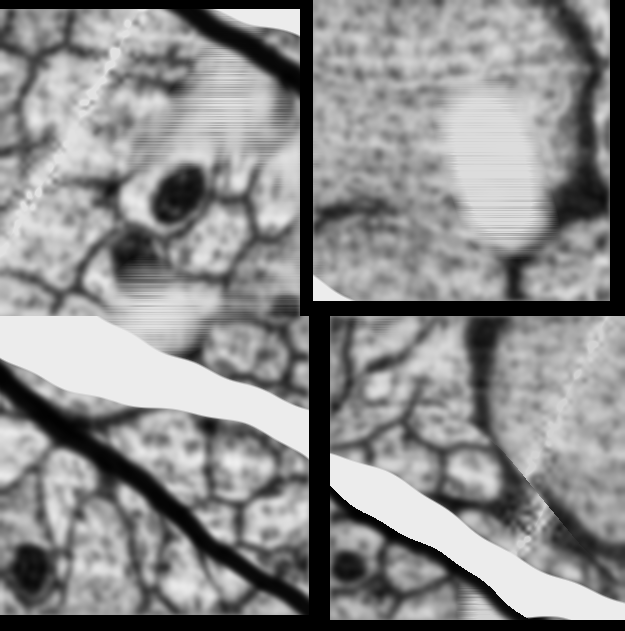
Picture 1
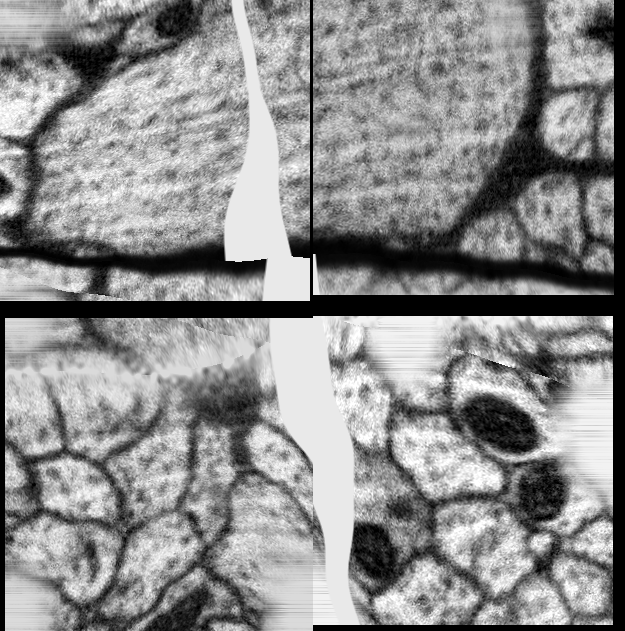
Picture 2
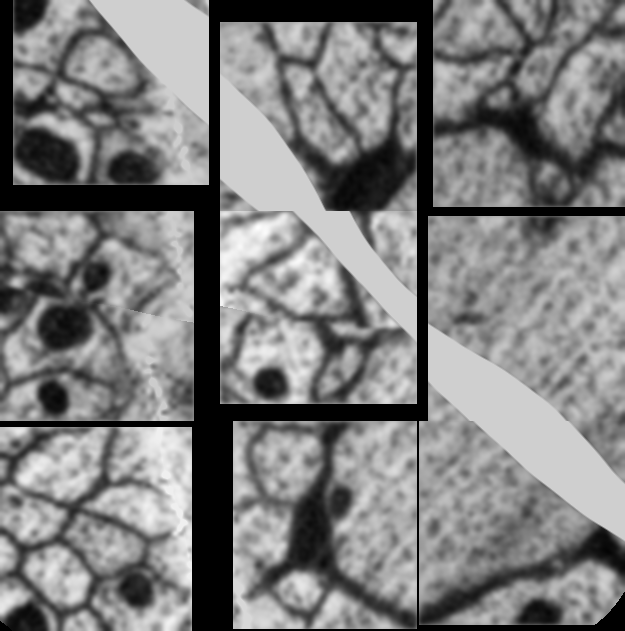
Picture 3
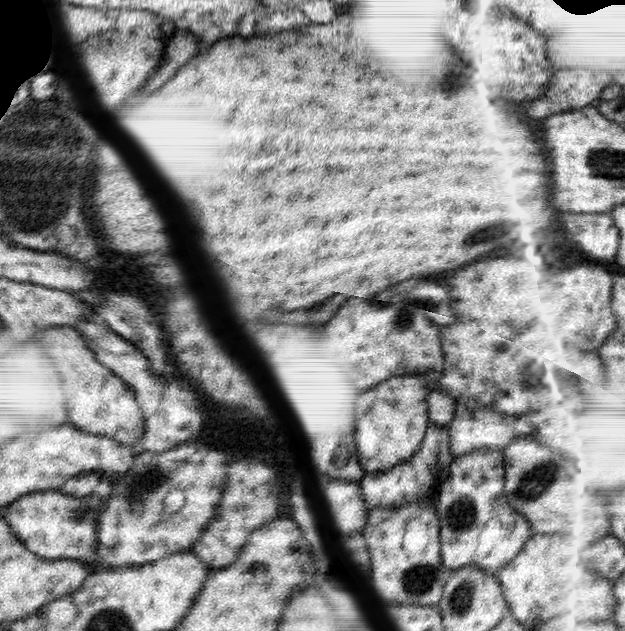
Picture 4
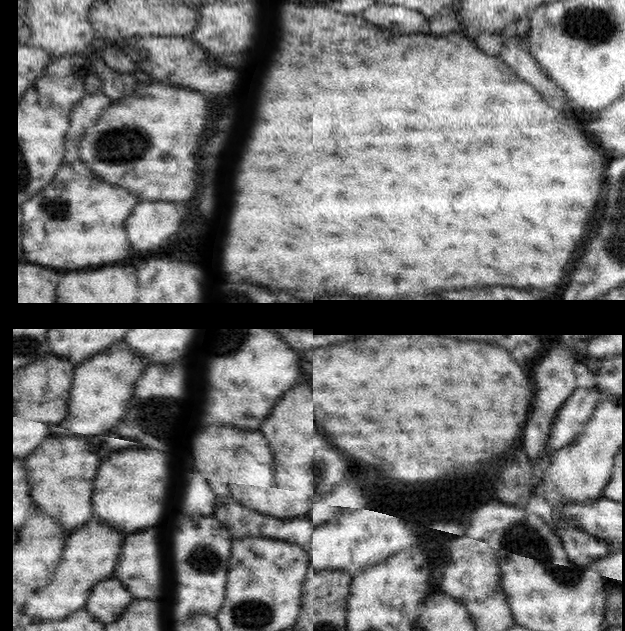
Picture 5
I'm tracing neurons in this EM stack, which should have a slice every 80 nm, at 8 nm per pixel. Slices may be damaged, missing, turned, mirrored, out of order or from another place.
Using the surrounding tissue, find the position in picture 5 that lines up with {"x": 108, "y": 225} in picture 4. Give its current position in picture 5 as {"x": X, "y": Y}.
{"x": 558, "y": 258}

